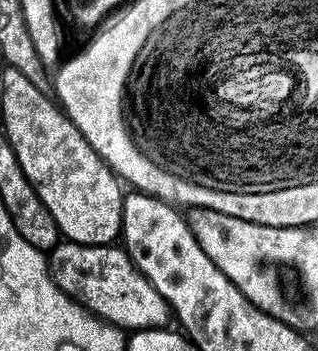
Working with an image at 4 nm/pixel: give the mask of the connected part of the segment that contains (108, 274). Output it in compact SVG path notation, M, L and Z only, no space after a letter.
M65 240L59 241L49 251L50 275L69 298L74 298L96 317L121 326L127 332L156 330L171 325L172 311L169 304L152 288L152 284L132 264L121 245L89 246Z

